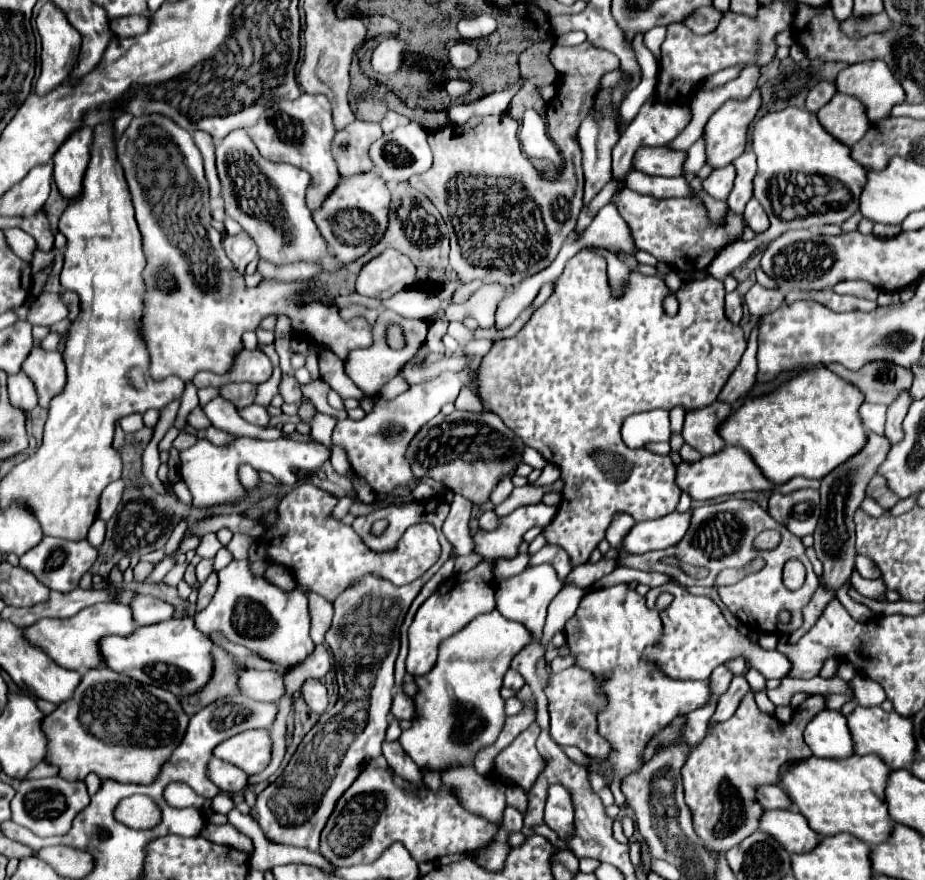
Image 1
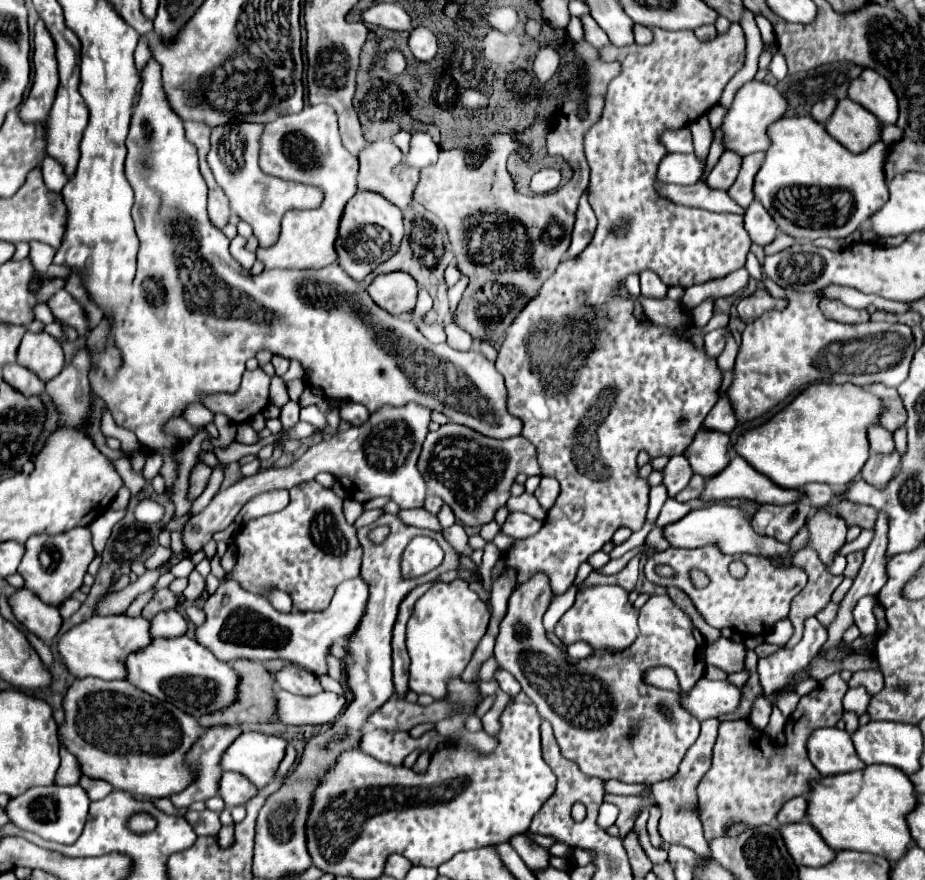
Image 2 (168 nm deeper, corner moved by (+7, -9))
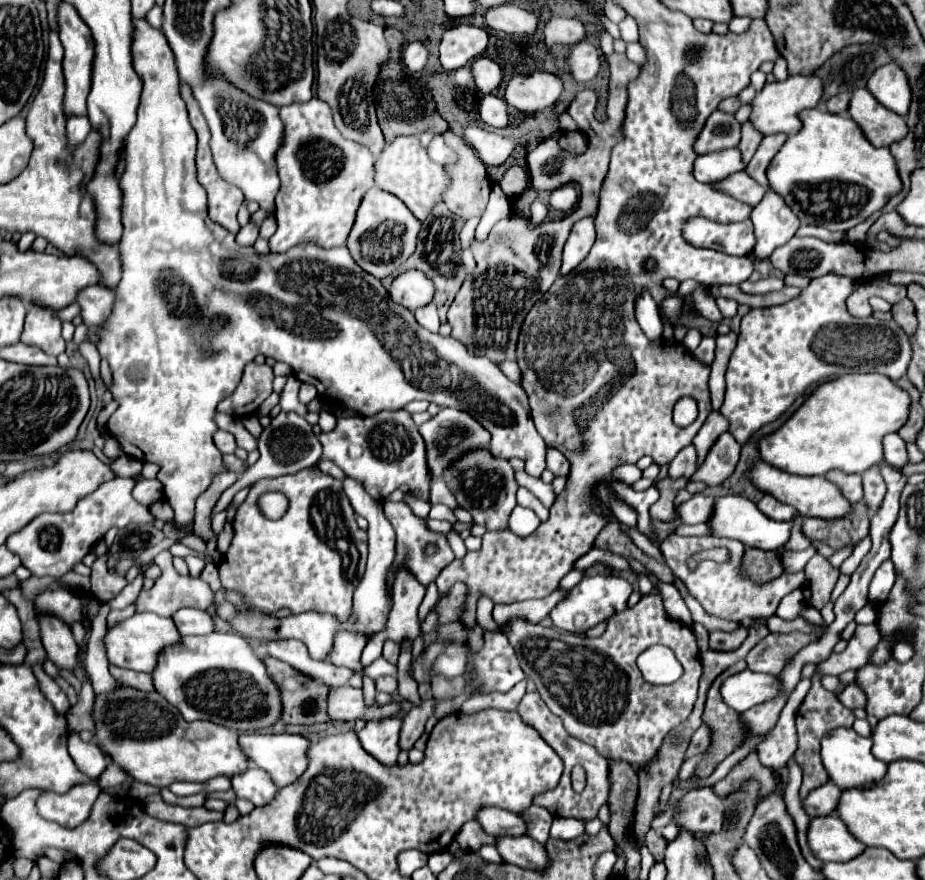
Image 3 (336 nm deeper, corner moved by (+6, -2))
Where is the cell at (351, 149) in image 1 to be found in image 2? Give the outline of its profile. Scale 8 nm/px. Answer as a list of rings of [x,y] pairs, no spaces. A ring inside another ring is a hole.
[[[378,140],[374,144],[368,144],[368,148],[358,156],[360,160],[360,174],[358,174],[358,188],[370,190],[376,194],[382,194],[386,200],[396,204],[398,208],[408,208],[412,202],[414,188],[420,180],[420,170],[416,168],[404,168],[400,172],[394,172],[394,166],[402,162],[402,152],[392,140]]]

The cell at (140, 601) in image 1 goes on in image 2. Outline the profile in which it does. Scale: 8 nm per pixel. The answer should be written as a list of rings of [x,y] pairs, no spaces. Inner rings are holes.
[[[178,610],[160,612],[158,616],[152,618],[150,624],[152,624],[150,632],[156,638],[176,638],[176,636],[184,636],[188,630],[188,622]]]

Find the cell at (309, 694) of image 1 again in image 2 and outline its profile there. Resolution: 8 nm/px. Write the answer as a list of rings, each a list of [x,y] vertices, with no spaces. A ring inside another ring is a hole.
[[[286,662],[286,666],[276,672],[276,684],[280,688],[284,688],[292,694],[300,694],[300,696],[314,696],[324,690],[320,680],[312,672],[302,670],[290,662]]]

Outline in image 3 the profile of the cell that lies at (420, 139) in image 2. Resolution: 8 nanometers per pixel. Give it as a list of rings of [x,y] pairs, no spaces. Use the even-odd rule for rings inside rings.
[[[435,135],[435,137],[433,137],[433,141],[431,141],[429,147],[427,147],[427,153],[429,153],[429,157],[431,157],[433,161],[437,161],[437,163],[441,163],[441,165],[453,161],[453,151],[445,145],[443,135]]]

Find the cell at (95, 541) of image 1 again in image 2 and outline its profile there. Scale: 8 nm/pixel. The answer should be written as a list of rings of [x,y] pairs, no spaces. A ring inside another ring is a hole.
[[[106,510],[102,516],[98,516],[92,524],[90,524],[90,532],[92,532],[92,544],[94,544],[94,550],[96,552],[102,552],[108,538],[110,538],[110,532],[114,528],[114,524],[118,524],[122,518],[124,518],[126,510]]]

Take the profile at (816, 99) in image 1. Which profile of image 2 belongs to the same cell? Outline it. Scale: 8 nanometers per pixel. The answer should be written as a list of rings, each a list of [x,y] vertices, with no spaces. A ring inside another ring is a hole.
[[[828,96],[828,98],[820,100],[820,102],[816,102],[812,106],[812,118],[818,120],[818,122],[826,122],[828,116],[832,116],[832,112],[836,110],[836,104],[838,104],[838,100],[834,96]]]

